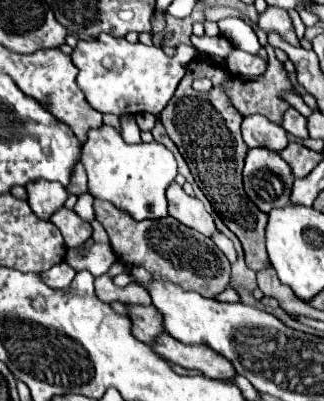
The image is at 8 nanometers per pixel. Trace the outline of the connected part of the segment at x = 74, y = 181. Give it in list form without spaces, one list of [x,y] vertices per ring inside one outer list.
[[[75,164],[75,172],[71,174],[71,188],[67,188],[69,194],[75,194],[75,196],[81,196],[81,194],[87,194],[89,188],[87,188],[87,174],[83,172],[83,164]]]

